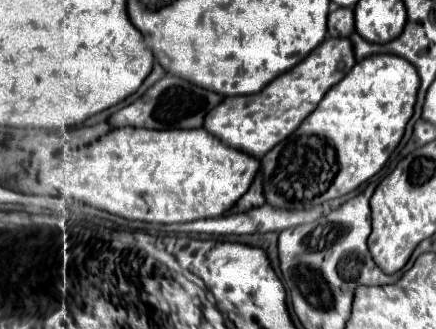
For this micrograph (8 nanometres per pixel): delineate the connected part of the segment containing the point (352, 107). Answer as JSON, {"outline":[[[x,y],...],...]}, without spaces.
{"outline":[[[370,55],[358,61],[350,73],[336,83],[318,107],[302,121],[302,125],[274,149],[270,149],[262,159],[260,175],[262,175],[262,189],[266,203],[278,209],[312,209],[322,205],[330,199],[342,197],[364,181],[374,177],[384,163],[388,161],[390,153],[396,149],[404,135],[404,127],[414,113],[416,91],[420,79],[412,63],[396,55]]]}

